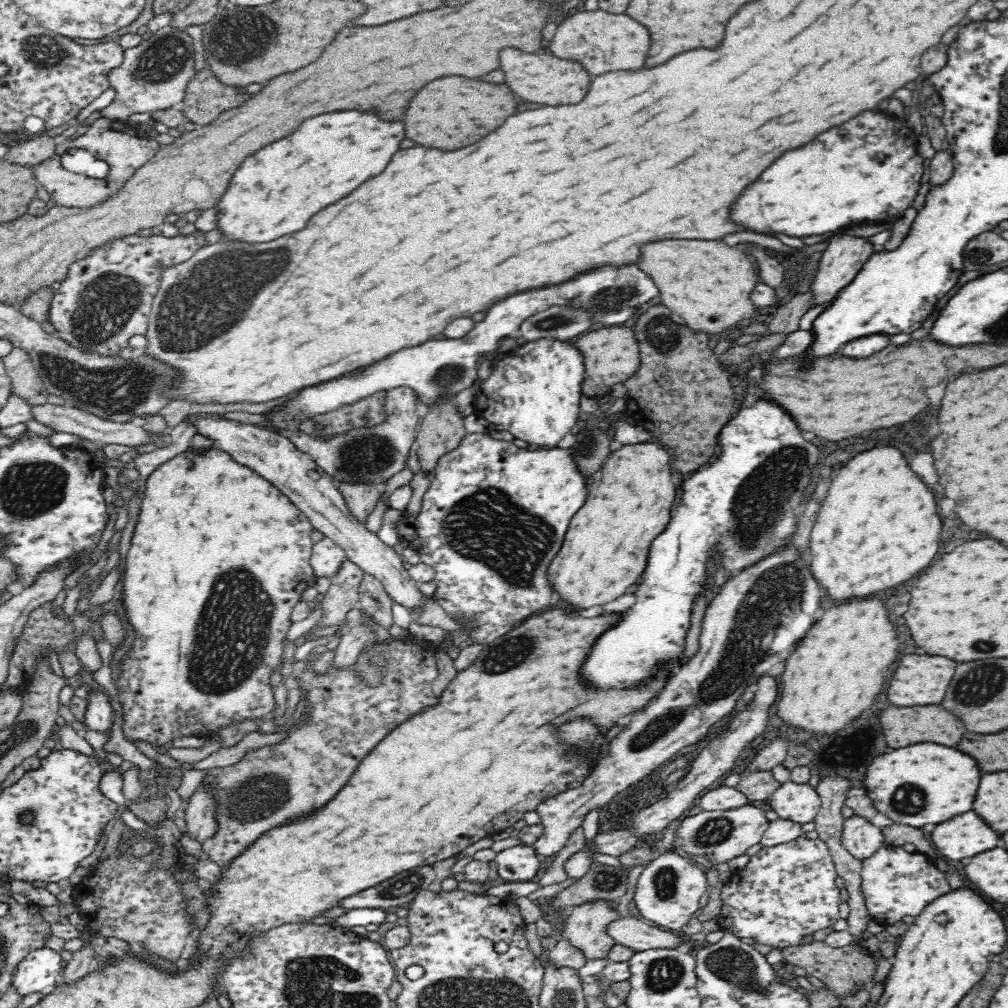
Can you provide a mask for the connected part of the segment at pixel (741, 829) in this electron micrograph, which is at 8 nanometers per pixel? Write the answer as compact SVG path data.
M752 802L726 810L703 810L682 820L675 834L675 844L682 847L686 854L697 854L702 861L714 867L744 854L747 848L761 842L768 826L770 820L766 817L766 811Z

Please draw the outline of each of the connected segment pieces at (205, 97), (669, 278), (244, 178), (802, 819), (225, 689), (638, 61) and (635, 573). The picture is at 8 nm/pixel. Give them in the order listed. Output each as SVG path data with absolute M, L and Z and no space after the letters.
M208 66L189 80L185 94L181 108L183 115L197 128L206 128L222 112L238 108L254 96L236 85L222 83Z
M658 240L640 250L636 266L654 282L658 296L695 331L716 334L756 314L748 292L758 284L746 254L722 240Z
M332 112L324 116L314 116L304 120L296 132L288 138L274 142L272 146L262 148L262 152L248 156L240 170L234 174L228 190L221 196L218 208L218 227L226 239L234 239L248 243L270 242L284 234L292 234L302 230L304 224L324 210L328 204L334 204L354 190L358 190L366 180L382 174L390 164L392 156L402 148L402 140L406 138L404 122L386 122L372 112Z
M792 779L782 783L770 798L773 810L780 818L802 824L812 822L821 805L820 795L812 784Z
M215 448L214 451L209 451L206 455L198 456L195 456L194 453L190 453L190 451L187 450L186 453L176 456L176 458L173 458L170 462L166 462L166 464L162 464L158 470L154 470L154 472L150 474L148 480L146 480L145 498L140 506L138 523L135 526L130 547L125 556L124 578L122 578L122 581L120 581L118 585L120 588L122 608L124 608L124 620L126 620L124 625L128 626L128 628L132 630L132 636L135 636L132 640L129 638L126 640L126 642L130 643L129 649L131 654L118 656L120 660L118 660L116 668L121 671L114 672L113 679L113 683L117 690L117 700L120 703L122 711L122 726L120 726L120 730L122 730L124 738L126 738L128 742L145 742L159 750L165 751L165 749L172 745L174 740L190 738L190 736L218 736L222 728L228 728L228 726L234 726L234 724L246 722L246 720L253 720L258 724L266 714L277 714L278 712L281 712L281 709L278 708L278 703L276 703L276 697L274 695L275 687L272 686L270 678L278 672L278 666L283 664L284 646L286 646L287 643L286 636L288 636L288 632L290 632L293 623L292 619L290 619L290 616L292 616L292 610L294 610L294 606L301 601L300 597L302 596L302 592L304 592L309 586L314 587L314 583L317 579L314 574L314 569L310 564L311 552L313 549L312 542L310 541L310 532L312 532L312 528L313 526L312 523L310 523L310 520L307 519L307 517L300 511L300 508L298 508L298 506L296 506L296 504L294 504L294 502L292 502L279 488L276 488L270 481L262 478L259 473L254 472L251 468L238 464L235 460L232 460L230 455L220 449Z
M602 9L580 12L566 18L550 44L550 50L558 58L580 60L586 70L594 76L614 72L614 70L638 70L644 68L646 54L650 46L650 32L644 24L632 20L624 14L610 14Z
M649 440L642 444L626 444L614 450L604 462L598 484L590 484L588 500L584 508L574 516L570 530L566 534L564 546L550 566L550 580L556 590L574 608L592 608L608 604L638 582L640 574L646 570L648 554L652 542L668 528L670 510L676 500L676 484L672 480L672 456L661 442Z

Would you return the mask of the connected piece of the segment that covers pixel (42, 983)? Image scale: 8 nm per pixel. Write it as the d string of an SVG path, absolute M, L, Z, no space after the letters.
M42 947L30 951L16 966L13 974L14 985L24 997L30 992L50 995L60 979L62 959L60 952Z

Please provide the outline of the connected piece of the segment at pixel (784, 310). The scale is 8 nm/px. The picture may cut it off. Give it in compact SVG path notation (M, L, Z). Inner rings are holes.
M810 290L796 294L789 302L775 311L774 318L768 325L770 334L776 332L791 333L800 329L800 318L814 306L816 293Z

